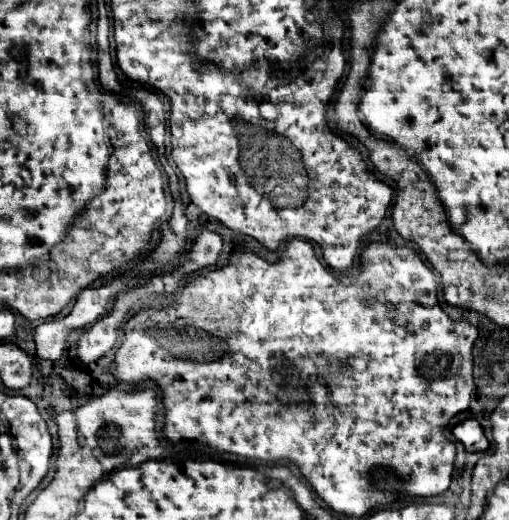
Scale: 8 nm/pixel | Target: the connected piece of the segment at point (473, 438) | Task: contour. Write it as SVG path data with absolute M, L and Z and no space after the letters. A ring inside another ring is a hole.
M469 418L469 420L461 422L461 424L457 424L451 432L453 432L453 436L465 446L467 452L487 450L487 446L489 446L489 440L485 438L481 424L479 424L477 420L473 420L473 418Z

